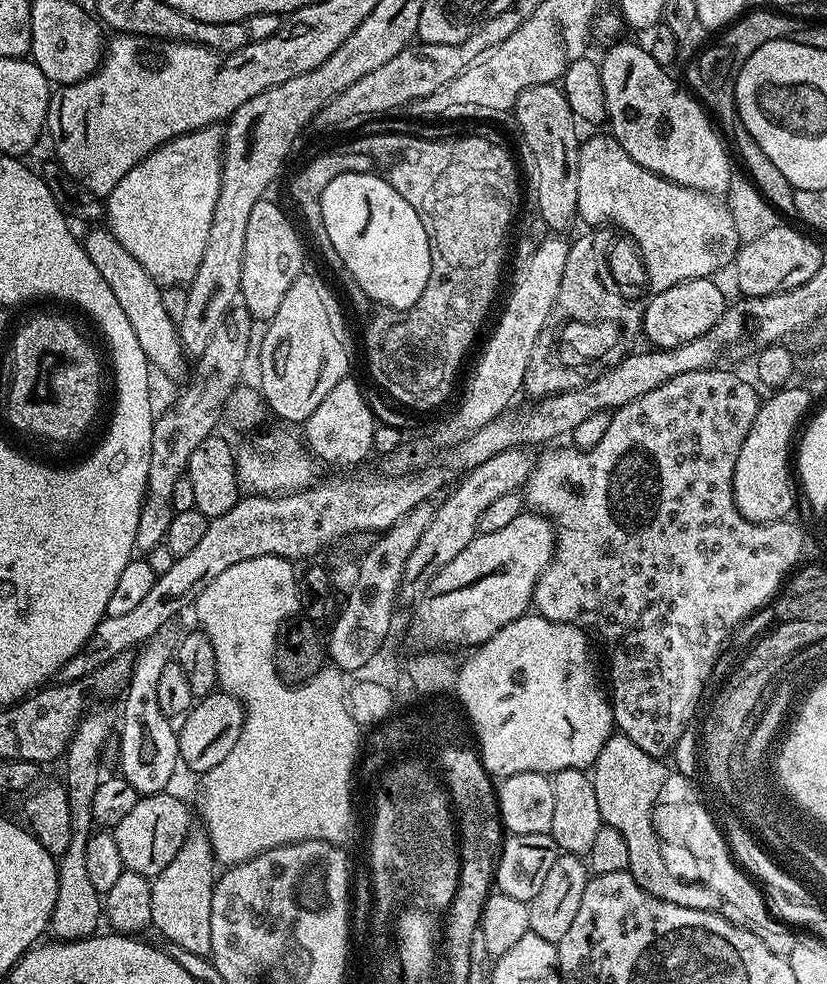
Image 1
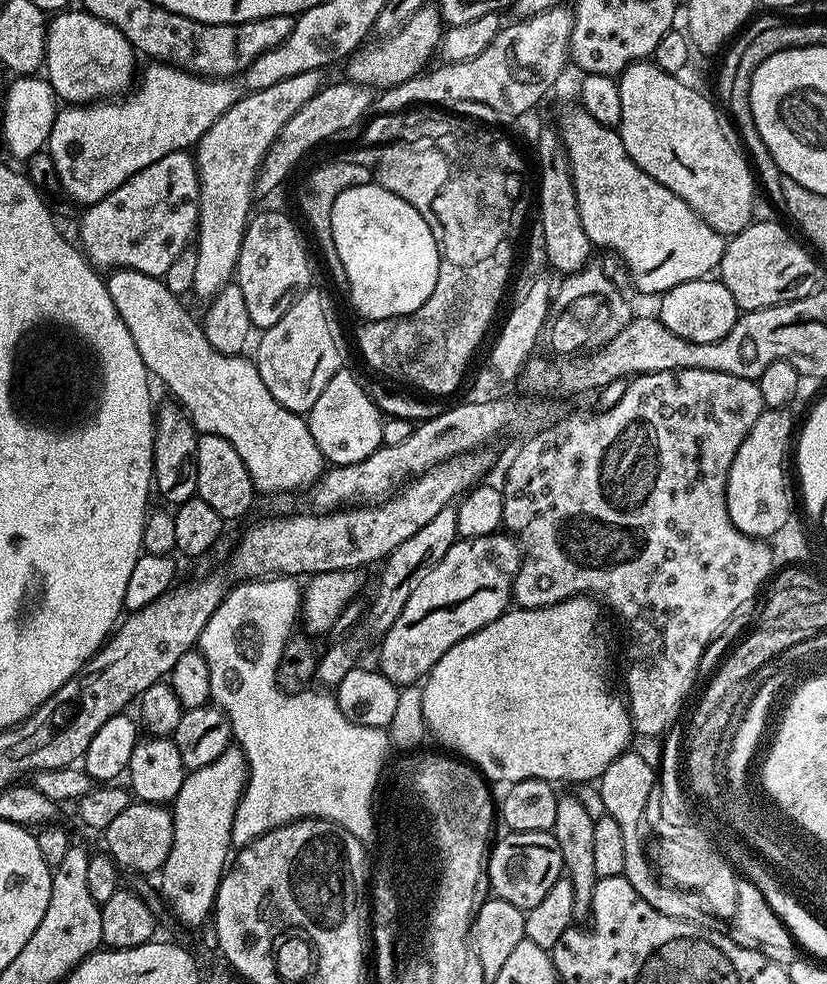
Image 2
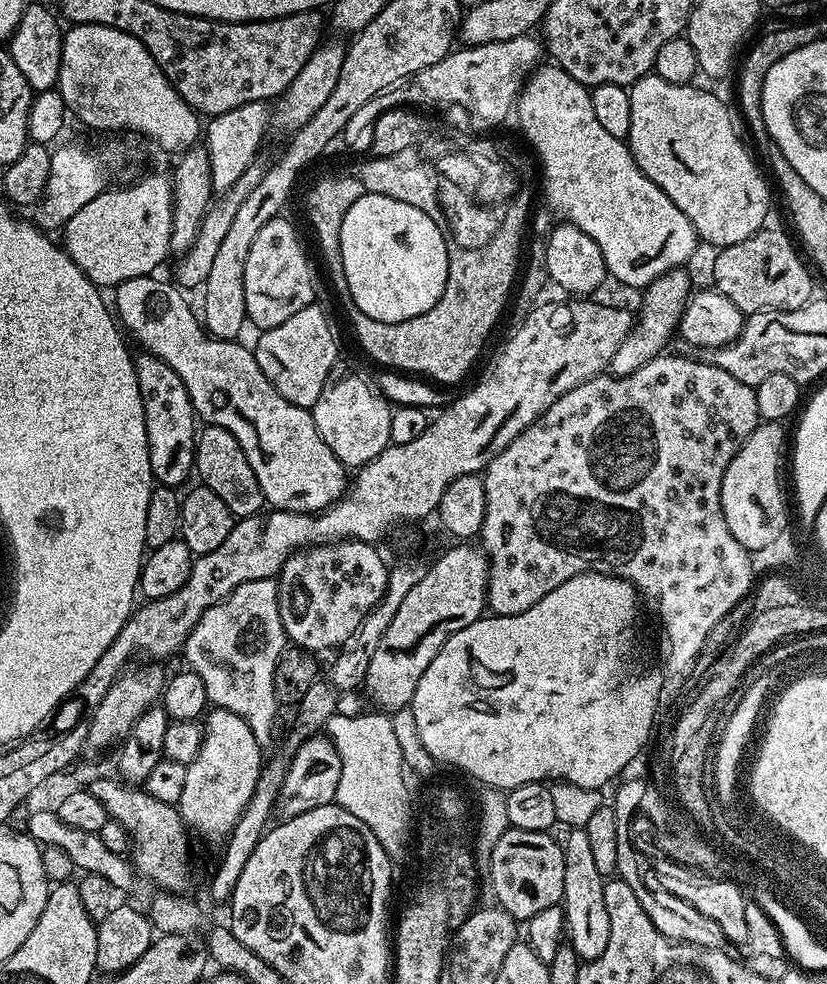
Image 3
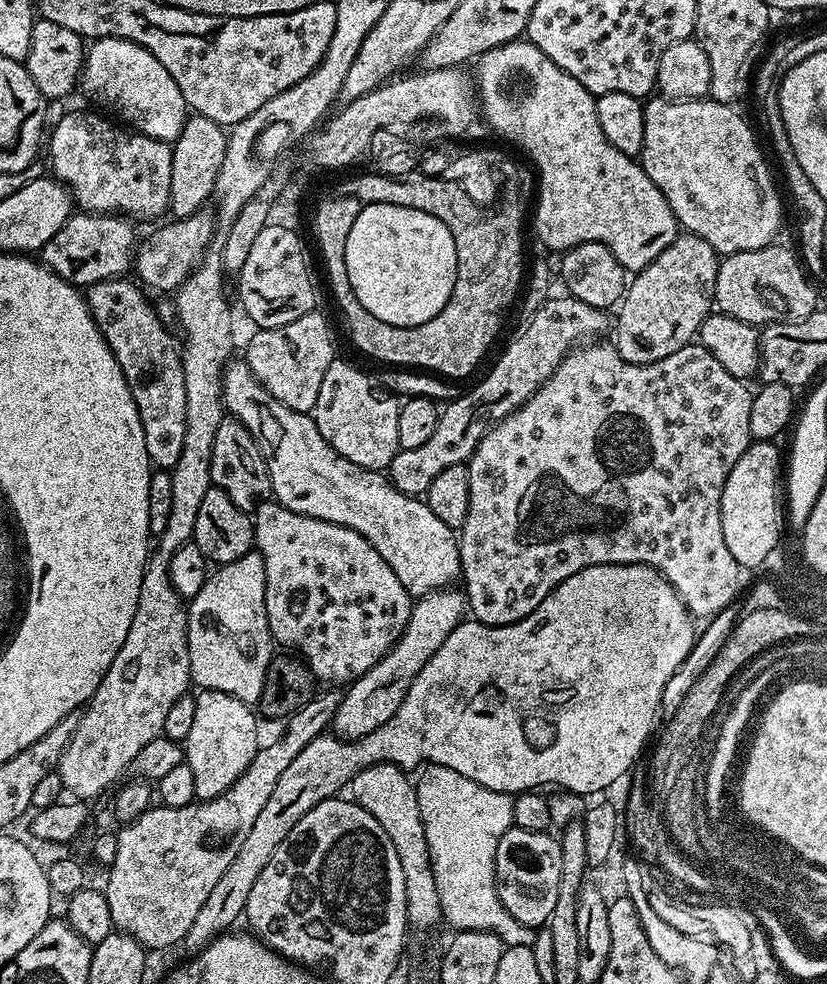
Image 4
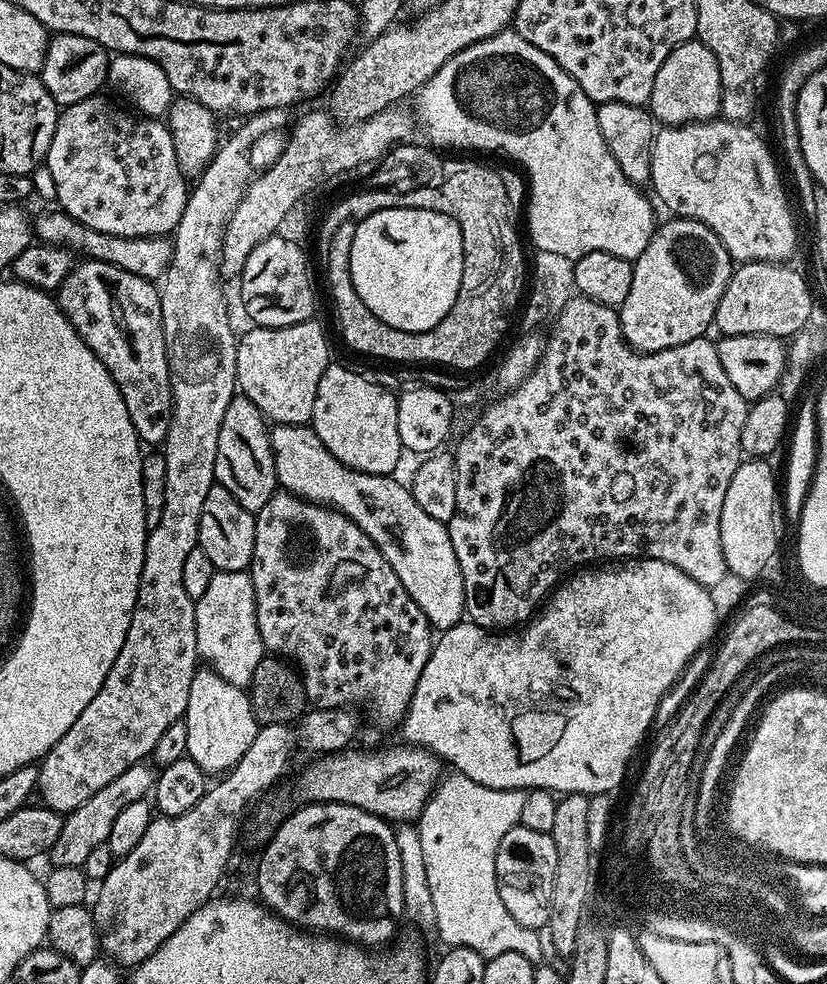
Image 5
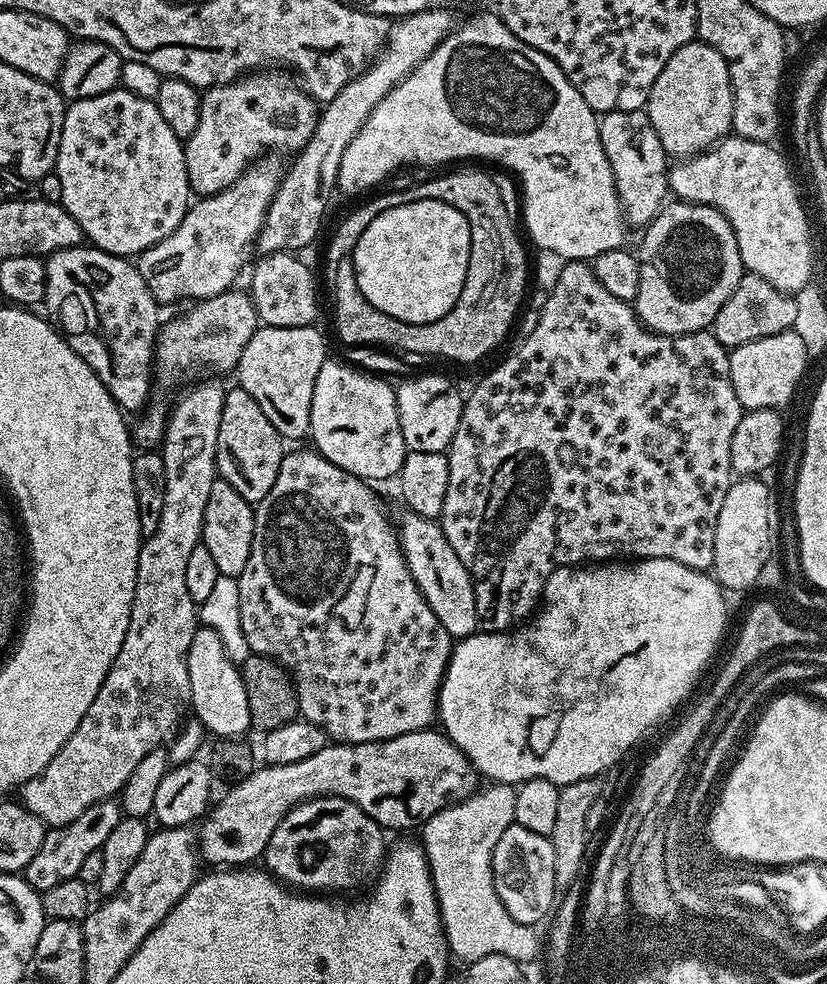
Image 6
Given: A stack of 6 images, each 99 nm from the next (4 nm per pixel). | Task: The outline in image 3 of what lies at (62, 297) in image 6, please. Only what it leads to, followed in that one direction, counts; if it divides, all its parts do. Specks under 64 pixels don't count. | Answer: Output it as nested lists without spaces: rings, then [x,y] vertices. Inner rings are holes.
[[[141,354],[135,357],[136,377],[138,378],[138,390],[142,394],[142,410],[146,418],[146,442],[150,454],[150,464],[153,479],[163,487],[181,487],[181,483],[191,477],[195,465],[195,446],[198,435],[198,417],[192,408],[186,386],[178,374],[151,354]]]

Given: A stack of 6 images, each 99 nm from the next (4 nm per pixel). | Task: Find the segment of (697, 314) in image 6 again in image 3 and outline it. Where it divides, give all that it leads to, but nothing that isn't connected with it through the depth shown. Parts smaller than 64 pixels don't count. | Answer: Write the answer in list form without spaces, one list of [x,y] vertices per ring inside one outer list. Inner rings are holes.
[[[683,267],[671,268],[666,274],[662,274],[647,288],[643,289],[644,305],[638,308],[638,323],[632,329],[632,335],[627,336],[618,346],[610,365],[610,372],[613,376],[625,376],[634,374],[646,362],[650,362],[655,356],[661,355],[668,344],[668,339],[677,335],[680,327],[680,319],[684,308],[688,305],[688,298],[694,291],[694,285],[690,277],[684,273]]]

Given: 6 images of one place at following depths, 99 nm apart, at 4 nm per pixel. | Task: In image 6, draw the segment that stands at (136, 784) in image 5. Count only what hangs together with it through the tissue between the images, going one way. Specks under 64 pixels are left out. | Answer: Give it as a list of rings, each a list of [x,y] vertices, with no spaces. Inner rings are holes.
[[[115,799],[103,800],[90,810],[86,810],[74,822],[63,824],[57,828],[49,827],[42,838],[42,846],[38,846],[38,852],[34,858],[25,866],[22,873],[30,887],[43,894],[50,890],[50,886],[58,886],[58,882],[77,879],[82,870],[82,861],[86,859],[86,854],[99,852],[100,847],[106,842],[106,837],[114,826],[122,818],[122,809]]]

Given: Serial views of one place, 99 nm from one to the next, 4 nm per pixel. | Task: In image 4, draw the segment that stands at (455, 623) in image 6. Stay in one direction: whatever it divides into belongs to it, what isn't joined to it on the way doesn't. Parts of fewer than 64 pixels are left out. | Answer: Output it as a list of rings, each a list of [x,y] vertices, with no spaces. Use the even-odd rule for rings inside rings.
[[[232,358],[224,365],[221,394],[227,415],[233,420],[240,420],[246,430],[256,440],[270,474],[270,486],[275,503],[286,510],[294,510],[303,516],[325,520],[331,524],[341,524],[366,538],[384,561],[394,570],[398,582],[408,591],[409,596],[419,598],[427,592],[436,592],[439,588],[449,587],[452,579],[460,576],[460,542],[457,533],[446,522],[440,521],[430,510],[430,506],[421,497],[407,496],[402,490],[392,485],[391,479],[383,471],[363,468],[350,458],[342,458],[318,430],[315,419],[307,412],[290,410],[282,406],[254,378],[247,359]]]

